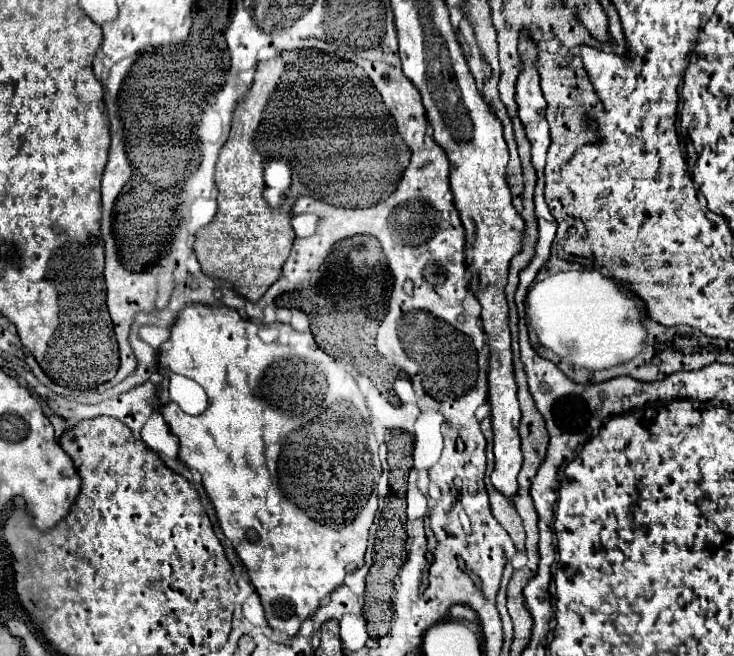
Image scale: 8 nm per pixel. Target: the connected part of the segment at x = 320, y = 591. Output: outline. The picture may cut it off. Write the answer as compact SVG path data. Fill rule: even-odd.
M188 304L188 306L184 306L184 310L180 310L180 314L178 314L178 320L176 320L176 324L172 326L172 334L170 334L170 340L168 342L164 342L162 346L160 346L160 360L158 360L158 364L160 364L160 368L158 368L158 372L164 376L164 380L162 380L162 384L160 384L160 388L162 388L162 392L160 392L160 404L162 404L162 408L160 408L160 412L164 414L164 418L166 418L166 422L168 422L168 426L170 426L170 430L172 430L172 434L176 434L178 438L180 438L180 452L178 452L178 458L186 464L186 466L190 466L190 468L194 468L194 470L198 470L200 474L202 474L202 484L206 486L206 492L208 492L208 496L210 496L210 500L212 500L212 504L214 504L214 508L216 508L216 514L218 514L218 520L220 520L220 526L222 526L222 530L224 530L224 534L226 534L226 538L228 540L232 540L234 544L234 550L238 552L238 556L240 556L240 560L244 562L244 566L248 568L248 574L250 574L250 582L252 582L252 586L256 588L256 592L258 592L258 596L260 596L260 600L262 600L262 606L264 606L264 616L266 616L266 622L268 622L268 626L270 628L274 628L274 630L282 630L282 632L286 632L288 636L296 636L298 634L298 630L300 630L300 626L302 626L302 622L308 618L308 616L312 616L316 610L318 610L318 604L320 604L320 598L322 596L326 596L326 594L330 594L332 590L336 590L342 582L344 582L344 576L346 574L350 574L350 572L354 572L354 570L358 570L362 564L364 564L364 554L366 554L366 544L368 544L368 530L370 530L370 526L372 526L372 522L374 522L374 514L376 514L376 510L378 510L378 490L376 490L376 484L378 484L378 478L380 478L380 462L378 464L372 464L372 460L370 460L370 456L368 456L368 432L366 430L362 430L362 426L358 426L358 384L356 384L356 380L354 380L354 376L352 376L352 372L348 370L348 366L344 366L342 362L338 362L338 360L334 360L332 356L328 356L324 350L320 350L318 348L318 344L314 342L314 336L310 334L310 332L296 332L292 326L288 326L288 324L280 324L280 326L276 326L278 330L280 330L280 336L278 336L278 340L276 340L276 344L264 344L260 338L258 338L258 326L256 324L252 324L250 320L244 320L236 310L230 310L230 308L224 308L224 306L206 306L206 304ZM272 366L274 366L274 380L266 374L268 370L272 372ZM170 374L182 374L182 376L188 376L188 378L192 378L192 380L196 380L204 390L206 390L206 394L208 394L208 408L206 408L206 412L204 414L200 414L200 416L190 416L190 414L186 414L186 412L182 412L180 410L180 406L176 404L176 402L170 402L170 398L168 398L168 378L170 378Z

